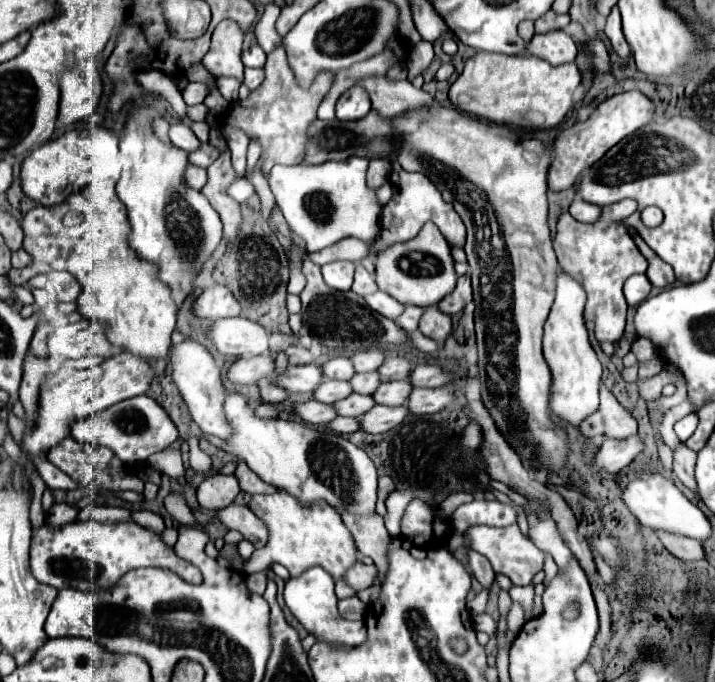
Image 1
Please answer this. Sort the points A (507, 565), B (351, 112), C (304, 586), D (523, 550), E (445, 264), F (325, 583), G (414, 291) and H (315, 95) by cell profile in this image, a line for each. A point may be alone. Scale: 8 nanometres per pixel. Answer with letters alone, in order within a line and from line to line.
A D
B
C F
E G
H

